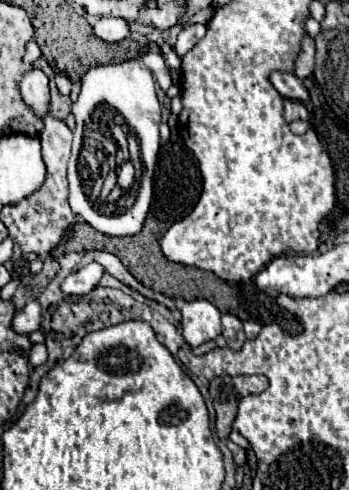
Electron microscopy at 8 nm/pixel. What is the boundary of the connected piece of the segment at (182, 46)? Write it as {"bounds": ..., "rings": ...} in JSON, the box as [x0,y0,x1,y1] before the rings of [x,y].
{"bounds":[174,23,206,57],"rings":[[[198,23],[186,27],[186,29],[178,35],[178,41],[176,41],[176,45],[174,45],[176,55],[178,55],[178,57],[184,57],[184,55],[204,37],[204,31],[206,31],[206,27],[204,27],[204,25],[198,25]]]}

